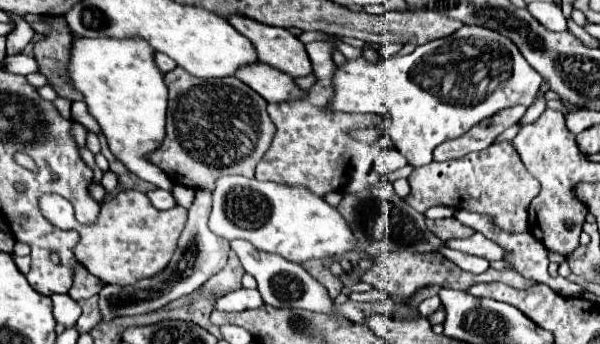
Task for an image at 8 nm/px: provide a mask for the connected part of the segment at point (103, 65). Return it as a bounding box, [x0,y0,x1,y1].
[68,39,172,189]

